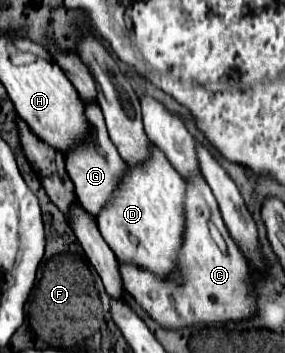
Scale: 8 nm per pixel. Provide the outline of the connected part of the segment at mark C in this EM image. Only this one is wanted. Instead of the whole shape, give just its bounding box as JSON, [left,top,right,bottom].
[121,176,259,330]

